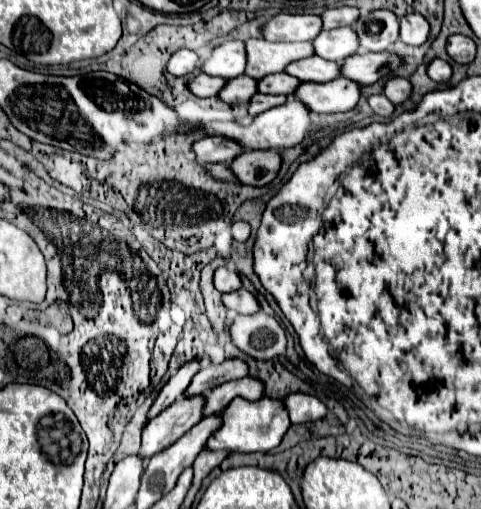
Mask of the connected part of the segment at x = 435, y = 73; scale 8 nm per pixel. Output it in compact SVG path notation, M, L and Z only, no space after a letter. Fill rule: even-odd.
M432 60L432 64L428 66L428 76L434 82L448 82L452 78L452 66L446 60Z

